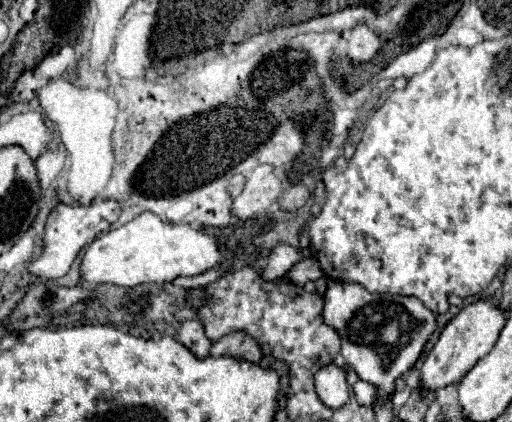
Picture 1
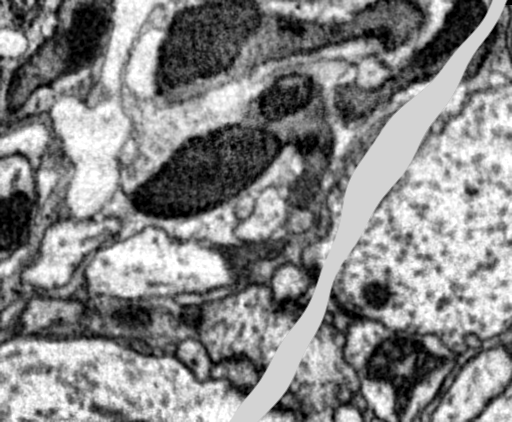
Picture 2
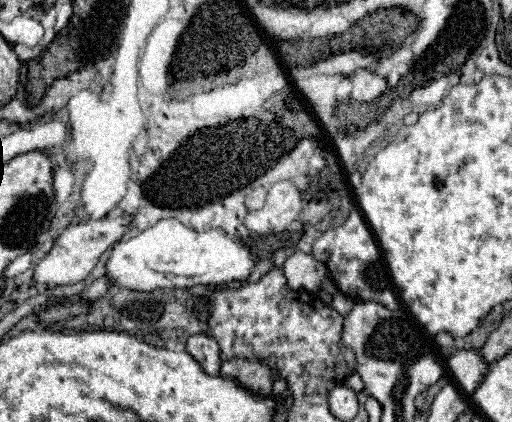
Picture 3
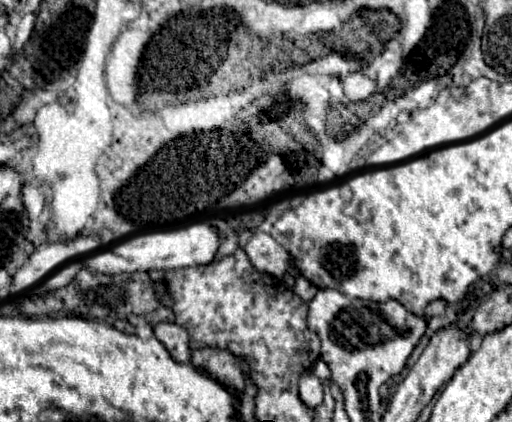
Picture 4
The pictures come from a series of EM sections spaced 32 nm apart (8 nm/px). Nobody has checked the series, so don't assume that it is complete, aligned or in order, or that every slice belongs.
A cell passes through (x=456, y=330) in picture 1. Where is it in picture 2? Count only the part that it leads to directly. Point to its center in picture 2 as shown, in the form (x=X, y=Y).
(x=485, y=377)

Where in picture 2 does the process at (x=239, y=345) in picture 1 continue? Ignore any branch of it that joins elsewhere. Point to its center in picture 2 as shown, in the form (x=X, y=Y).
(x=241, y=373)

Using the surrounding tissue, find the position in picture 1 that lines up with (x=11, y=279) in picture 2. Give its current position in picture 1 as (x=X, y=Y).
(x=12, y=274)

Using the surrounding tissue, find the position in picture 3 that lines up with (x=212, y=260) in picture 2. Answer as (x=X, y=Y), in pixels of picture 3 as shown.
(x=228, y=251)

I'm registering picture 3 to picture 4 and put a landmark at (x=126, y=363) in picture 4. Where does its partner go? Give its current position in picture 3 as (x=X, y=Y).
(x=154, y=376)

